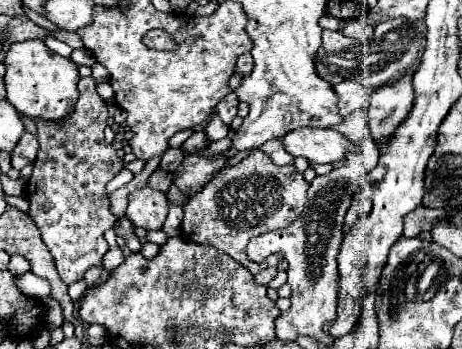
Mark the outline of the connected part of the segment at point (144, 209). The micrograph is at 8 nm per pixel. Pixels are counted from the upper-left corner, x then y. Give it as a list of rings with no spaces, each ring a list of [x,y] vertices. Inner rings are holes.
[[[142,187],[128,197],[126,217],[144,229],[162,229],[168,215],[166,195],[152,187]]]

